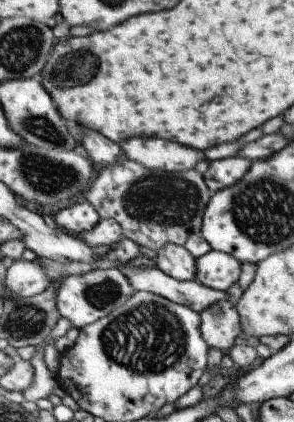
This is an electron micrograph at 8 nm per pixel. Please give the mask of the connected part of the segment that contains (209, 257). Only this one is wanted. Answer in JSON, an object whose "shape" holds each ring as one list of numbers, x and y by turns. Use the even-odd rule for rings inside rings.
{"shape":[[213,250,197,259,199,275,197,281,216,291,228,291,238,283,242,275,242,264,234,255]]}

